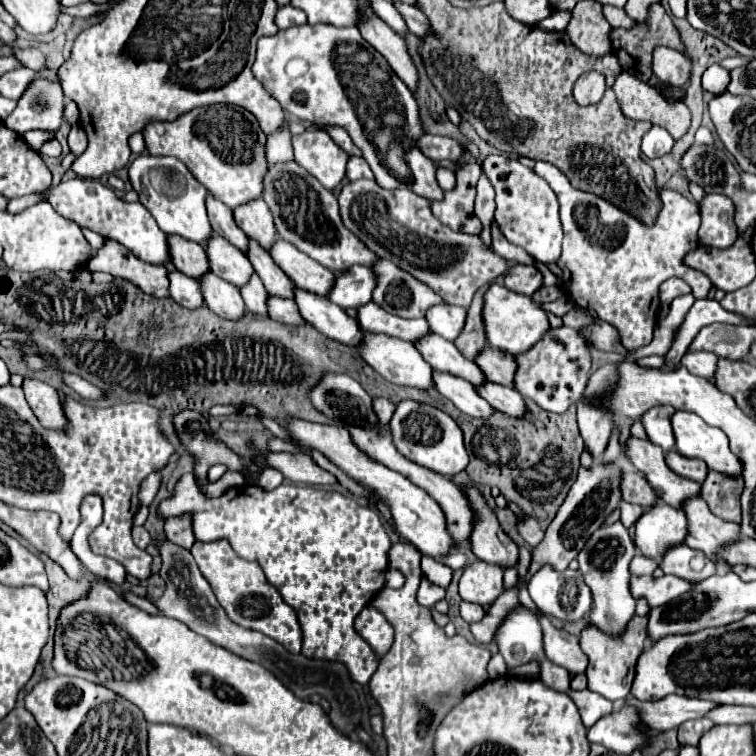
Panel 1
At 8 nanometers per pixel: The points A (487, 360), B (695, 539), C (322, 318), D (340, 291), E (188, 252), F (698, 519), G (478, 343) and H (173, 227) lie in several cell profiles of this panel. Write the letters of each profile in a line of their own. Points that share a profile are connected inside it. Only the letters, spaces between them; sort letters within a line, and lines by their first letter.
A
B F
C
D
E
G
H

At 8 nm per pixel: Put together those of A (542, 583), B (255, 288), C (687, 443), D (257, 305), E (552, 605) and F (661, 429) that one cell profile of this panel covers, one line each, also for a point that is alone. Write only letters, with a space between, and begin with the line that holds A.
A E
B D
C
F

